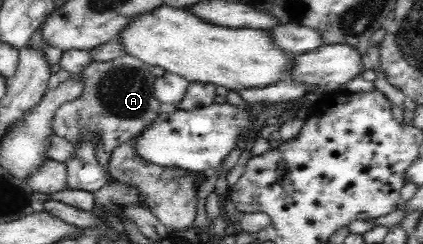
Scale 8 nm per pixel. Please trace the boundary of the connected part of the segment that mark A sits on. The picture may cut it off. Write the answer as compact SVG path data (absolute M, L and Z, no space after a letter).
M127 54L119 56L119 58L113 58L109 62L93 61L83 72L78 73L77 77L81 77L80 82L83 85L83 92L66 104L63 104L54 114L53 120L53 132L61 138L67 140L79 140L81 138L81 132L97 132L100 135L100 142L96 144L96 157L106 170L106 178L113 182L113 174L108 166L108 160L113 152L114 148L117 148L120 144L125 144L125 141L132 139L136 134L139 134L145 127L150 125L161 110L161 104L157 101L154 95L154 82L155 76L151 74L148 66L143 65L141 60L129 56Z

